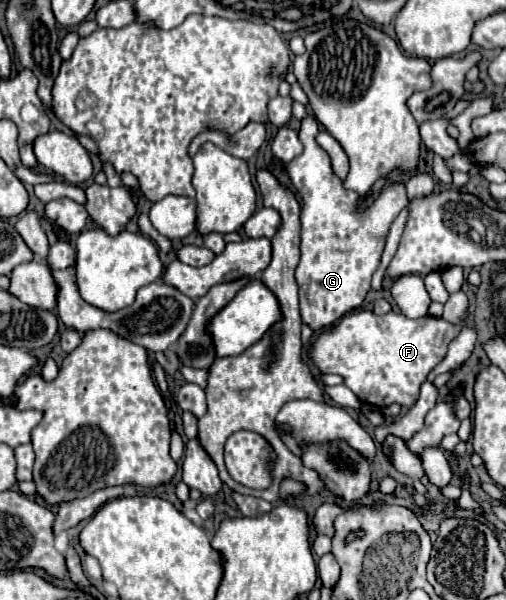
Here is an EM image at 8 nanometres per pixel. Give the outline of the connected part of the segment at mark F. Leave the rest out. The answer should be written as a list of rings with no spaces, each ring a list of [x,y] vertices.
[[[351,311],[345,313],[333,327],[325,329],[317,341],[313,341],[307,349],[311,361],[321,373],[335,373],[343,377],[343,383],[355,393],[355,397],[365,405],[375,407],[389,407],[391,403],[399,403],[403,407],[411,407],[419,399],[419,387],[425,383],[427,373],[439,365],[445,355],[449,343],[465,329],[469,323],[469,313],[453,325],[445,321],[443,317],[431,317],[425,315],[421,319],[409,319],[403,313],[387,313],[387,315],[375,315],[373,311]]]

